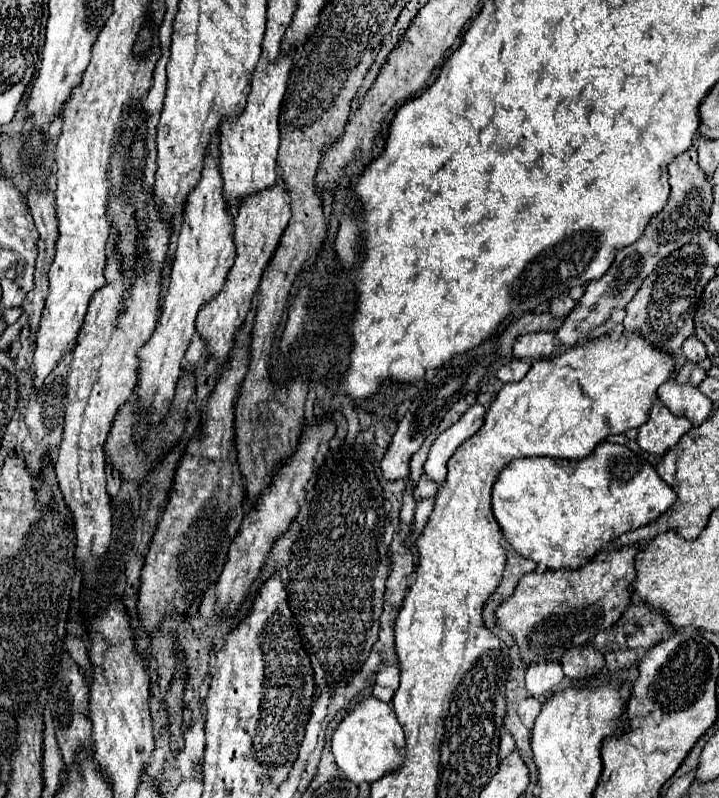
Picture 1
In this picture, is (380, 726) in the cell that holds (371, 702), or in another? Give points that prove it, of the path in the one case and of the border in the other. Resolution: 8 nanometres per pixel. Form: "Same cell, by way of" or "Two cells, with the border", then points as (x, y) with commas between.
Same cell, by way of (375, 723)

